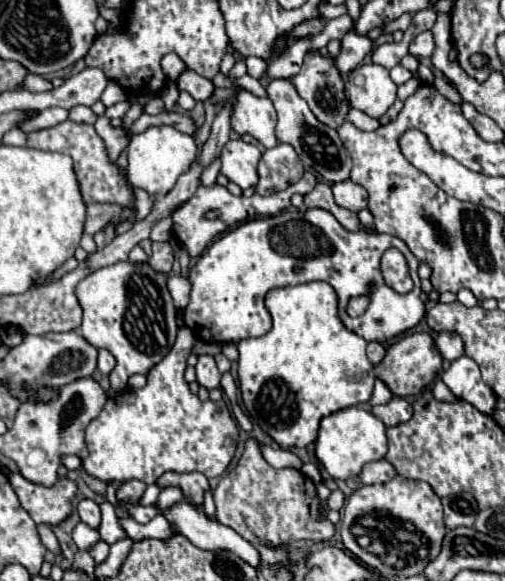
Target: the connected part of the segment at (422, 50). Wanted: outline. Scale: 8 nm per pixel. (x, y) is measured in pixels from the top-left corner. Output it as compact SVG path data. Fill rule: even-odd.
M426 30L426 32L418 34L418 36L412 40L410 52L412 52L412 56L418 56L418 58L430 58L432 52L434 52L434 46L436 46L436 44L434 44L434 36L432 36L430 30Z

